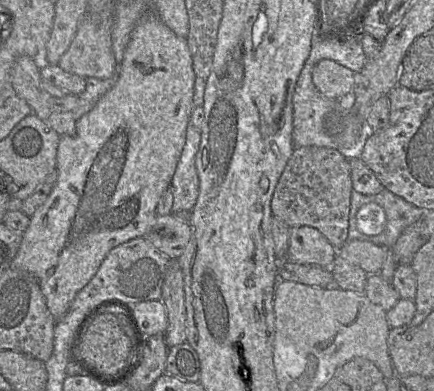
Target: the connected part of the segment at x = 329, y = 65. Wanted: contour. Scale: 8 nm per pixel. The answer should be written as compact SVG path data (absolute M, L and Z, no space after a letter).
M324 59L314 66L312 81L324 96L341 99L351 97L357 75L334 60Z

